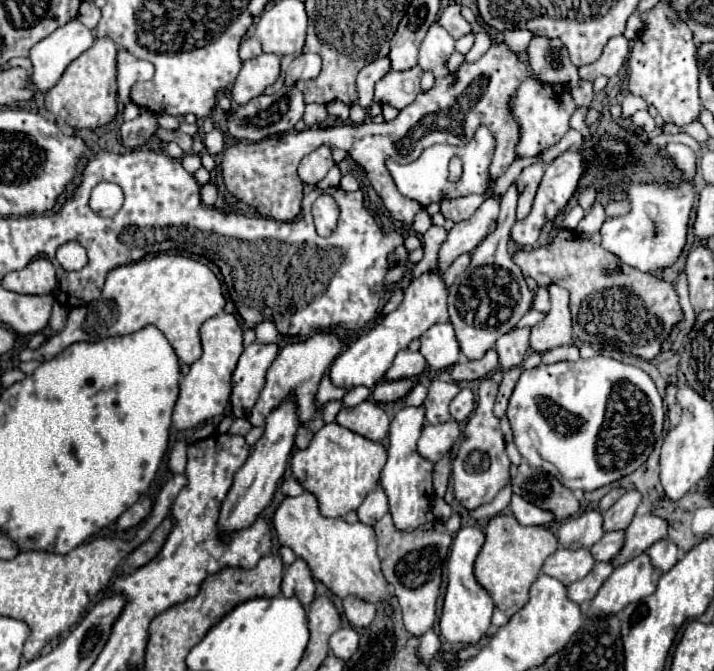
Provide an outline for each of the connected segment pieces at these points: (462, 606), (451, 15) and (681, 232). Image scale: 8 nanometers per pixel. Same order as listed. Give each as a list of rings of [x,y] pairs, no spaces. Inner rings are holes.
[[[461,528],[453,536],[449,562],[447,562],[447,586],[443,598],[443,614],[441,614],[441,636],[451,644],[471,644],[477,642],[491,626],[493,614],[493,598],[491,594],[477,582],[473,570],[475,560],[483,548],[483,532],[479,528]]]
[[[459,2],[447,4],[447,6],[441,10],[439,22],[441,22],[441,26],[443,26],[455,40],[461,38],[463,34],[471,32],[471,24],[463,18],[463,14],[461,14],[461,4],[459,4]]]
[[[667,144],[665,150],[661,154],[667,154],[673,158],[675,166],[681,168],[681,182],[677,188],[669,188],[669,184],[661,186],[661,184],[631,184],[629,186],[629,204],[631,204],[631,212],[625,216],[617,216],[617,218],[607,218],[605,224],[601,226],[601,236],[603,236],[603,248],[613,252],[623,264],[633,266],[641,272],[655,272],[655,270],[663,270],[667,266],[671,266],[679,252],[685,246],[685,238],[687,238],[687,220],[689,220],[689,212],[693,206],[693,186],[691,186],[691,178],[695,174],[695,152],[685,146],[685,144]]]

